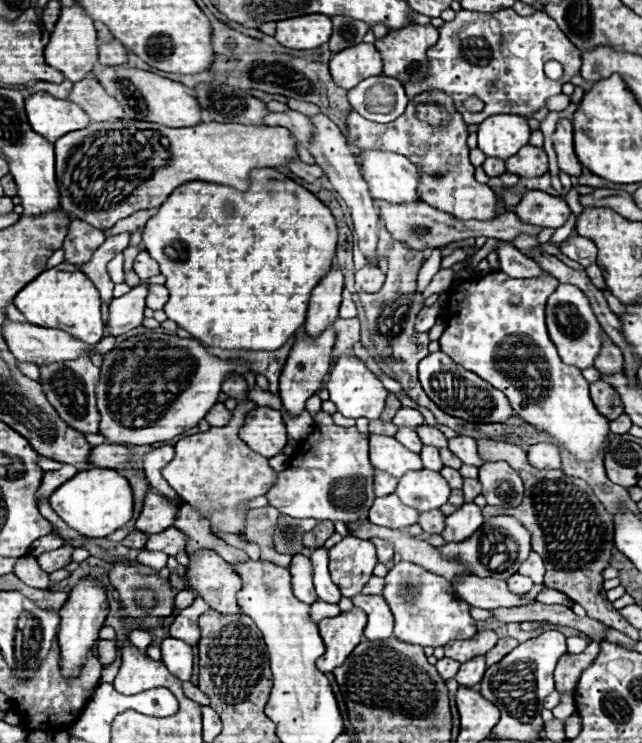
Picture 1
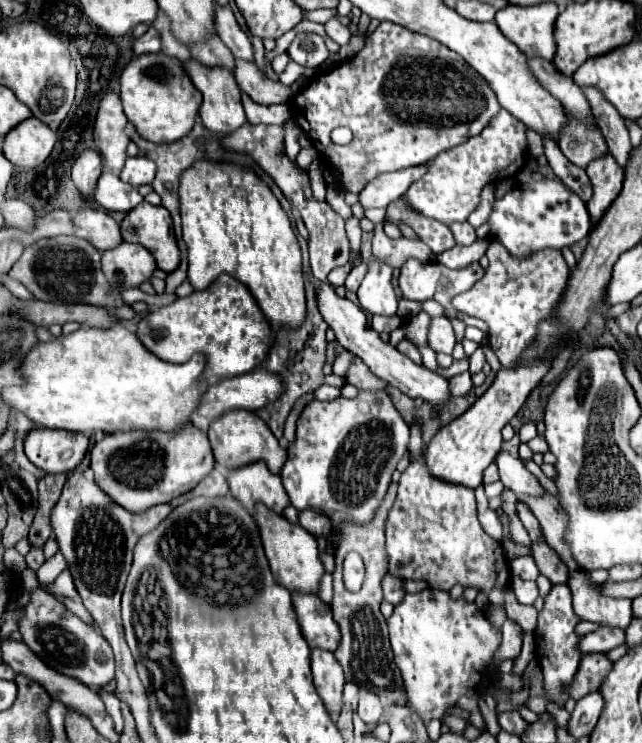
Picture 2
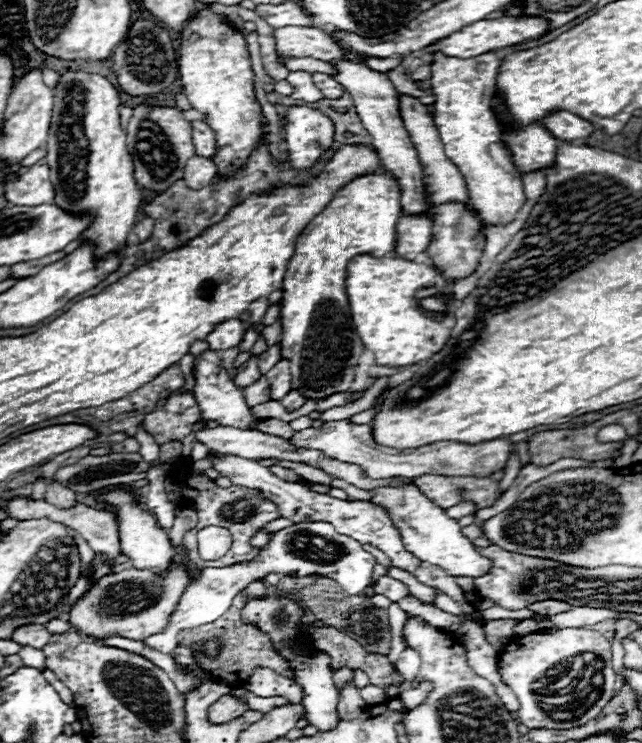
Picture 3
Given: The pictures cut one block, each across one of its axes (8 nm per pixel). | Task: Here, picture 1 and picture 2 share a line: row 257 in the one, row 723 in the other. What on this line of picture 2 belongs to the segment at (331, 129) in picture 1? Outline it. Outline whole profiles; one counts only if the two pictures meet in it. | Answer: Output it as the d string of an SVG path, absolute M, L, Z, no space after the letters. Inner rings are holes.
M362 692L360 696L360 702L358 702L358 716L362 718L364 724L368 726L374 726L378 724L378 718L380 718L380 700L376 694L370 694L370 692Z

